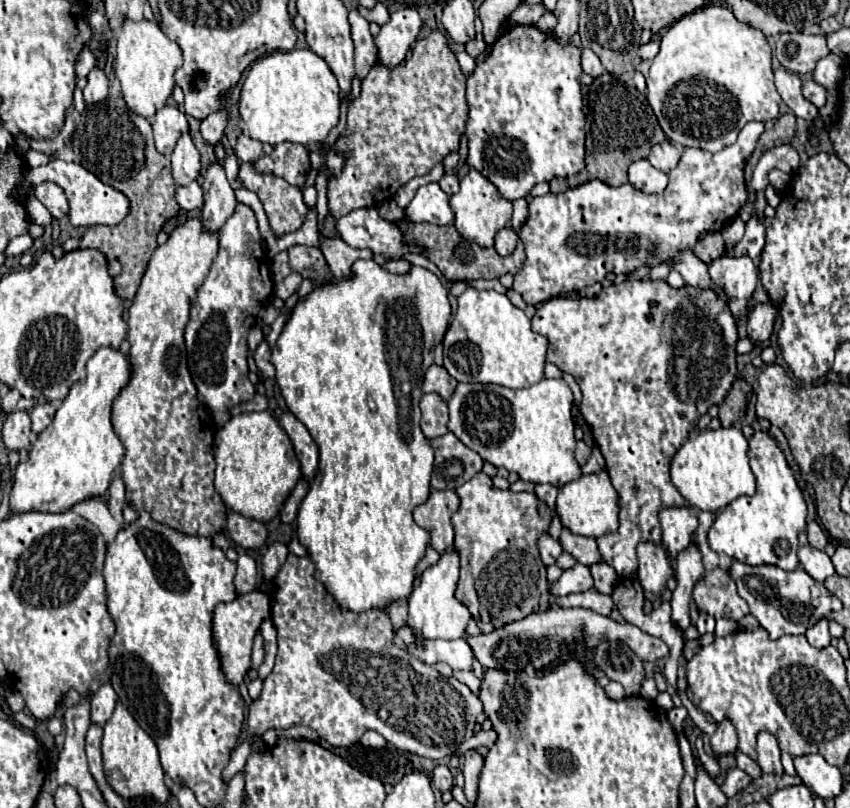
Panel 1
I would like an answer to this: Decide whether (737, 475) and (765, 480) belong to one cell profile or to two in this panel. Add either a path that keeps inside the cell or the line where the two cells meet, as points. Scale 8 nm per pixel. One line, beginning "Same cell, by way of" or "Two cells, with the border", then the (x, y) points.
Two cells, with the border (715, 513), (740, 496), (752, 497), (756, 493), (756, 479), (750, 468), (747, 455), (749, 448), (748, 440)

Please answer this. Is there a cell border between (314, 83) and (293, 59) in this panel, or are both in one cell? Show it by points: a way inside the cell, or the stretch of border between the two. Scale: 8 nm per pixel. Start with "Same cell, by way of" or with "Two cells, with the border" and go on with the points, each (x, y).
Same cell, by way of (301, 75)

